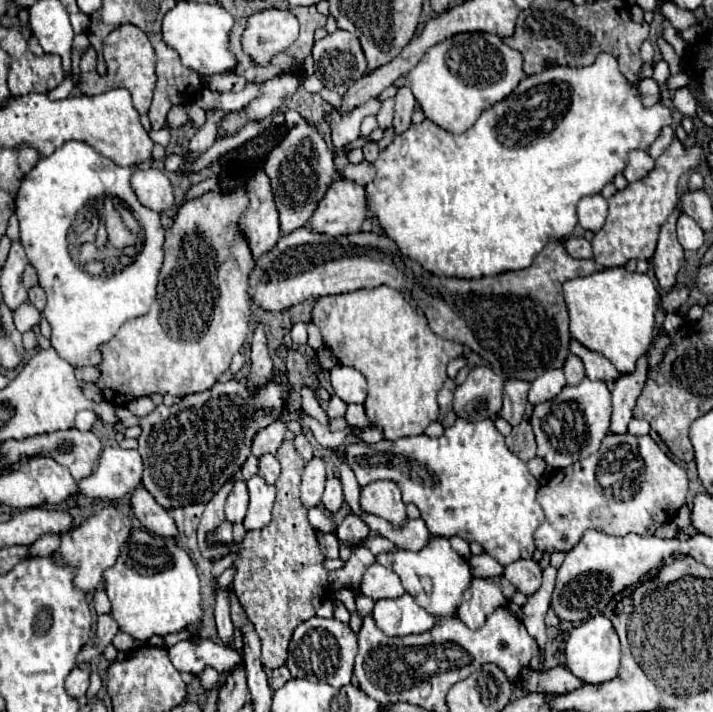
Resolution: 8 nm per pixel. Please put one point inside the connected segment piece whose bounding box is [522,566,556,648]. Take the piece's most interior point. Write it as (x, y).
(533, 612)

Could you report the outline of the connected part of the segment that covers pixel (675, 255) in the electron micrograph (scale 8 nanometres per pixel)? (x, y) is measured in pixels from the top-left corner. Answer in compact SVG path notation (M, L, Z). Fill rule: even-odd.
M674 210L666 224L662 226L660 230L660 238L658 238L658 246L656 246L656 252L652 256L652 262L654 262L654 272L656 272L656 278L662 286L662 294L672 290L672 286L676 284L676 274L682 266L682 260L684 260L684 250L678 242L678 236L676 236L676 220L678 220L680 212Z

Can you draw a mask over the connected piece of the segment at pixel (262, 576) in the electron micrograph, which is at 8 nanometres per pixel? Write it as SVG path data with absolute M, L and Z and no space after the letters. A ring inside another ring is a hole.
M286 440L278 448L276 458L280 460L282 474L276 480L272 522L262 530L248 532L244 542L236 548L236 576L232 580L236 596L256 626L256 632L260 634L262 664L266 668L278 668L286 664L288 642L294 628L316 614L328 590L328 570L322 566L324 554L318 548L314 528L306 520L308 508L300 502L300 476L304 462L292 440Z

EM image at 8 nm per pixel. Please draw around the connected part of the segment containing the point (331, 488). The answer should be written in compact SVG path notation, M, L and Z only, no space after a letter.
M334 476L334 478L328 478L328 480L326 480L326 490L324 490L324 496L322 496L322 506L324 506L330 514L334 514L334 512L340 510L342 502L344 502L344 492L342 492L340 480L338 480L336 476Z

